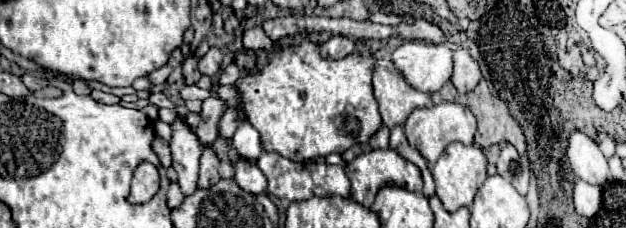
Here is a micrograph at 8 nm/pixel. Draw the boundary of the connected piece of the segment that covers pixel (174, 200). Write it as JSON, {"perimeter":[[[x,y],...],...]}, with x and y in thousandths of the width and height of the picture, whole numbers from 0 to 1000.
{"perimeter":[[[275,807],[275,816],[268,825],[268,904],[272,904],[272,912],[284,912],[284,904],[291,895],[291,877],[294,877],[294,851],[291,851],[288,816],[284,816],[284,807]]]}

